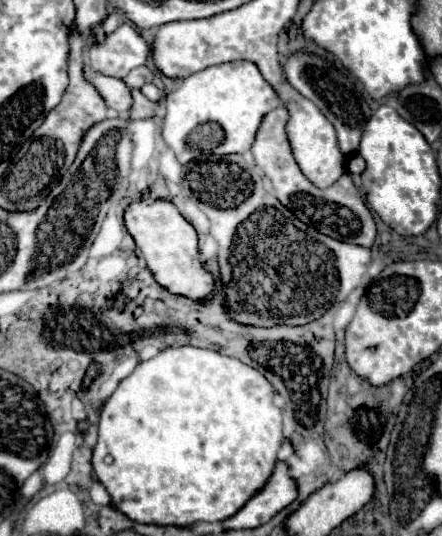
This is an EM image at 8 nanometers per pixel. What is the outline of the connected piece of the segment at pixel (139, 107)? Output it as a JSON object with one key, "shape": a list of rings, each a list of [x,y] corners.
{"shape":[[[131,89],[131,95],[133,95],[133,107],[129,107],[129,113],[127,113],[127,119],[129,119],[129,121],[149,119],[149,117],[155,115],[157,103],[149,101],[139,89]]]}

